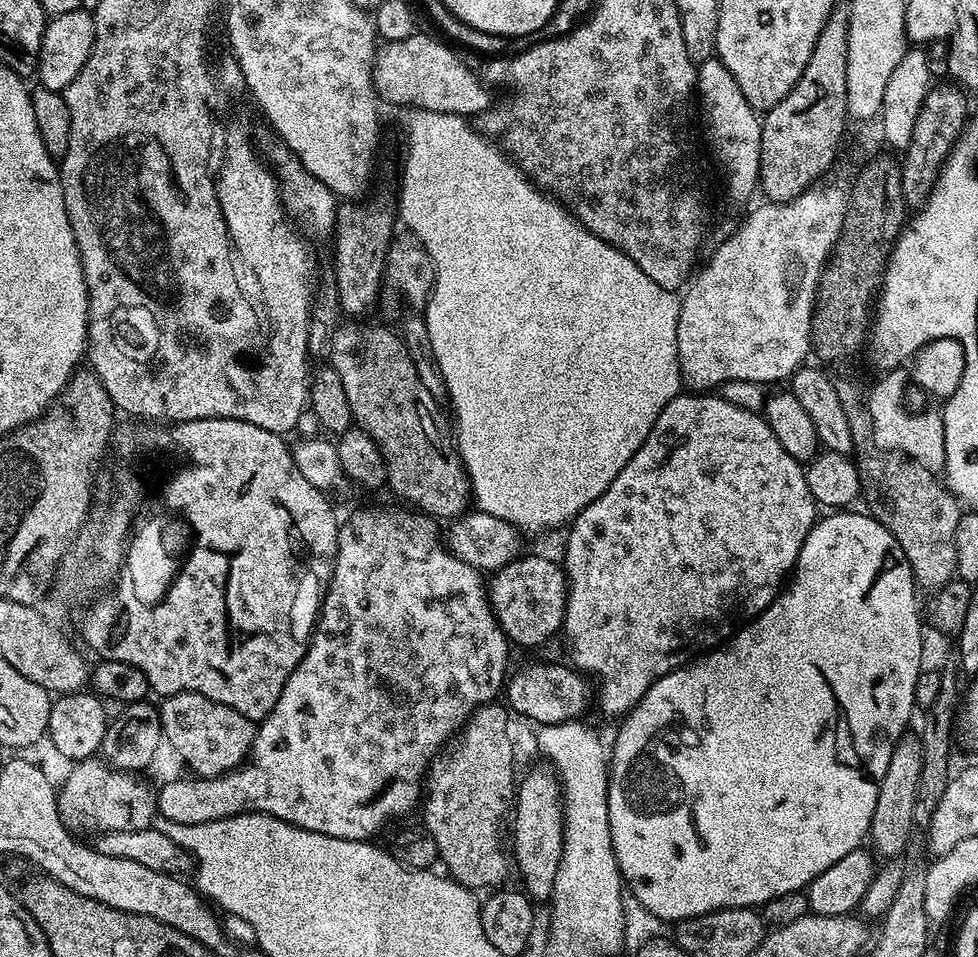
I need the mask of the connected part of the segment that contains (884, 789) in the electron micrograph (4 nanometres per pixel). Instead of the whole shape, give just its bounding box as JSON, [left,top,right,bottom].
[870,735,923,858]

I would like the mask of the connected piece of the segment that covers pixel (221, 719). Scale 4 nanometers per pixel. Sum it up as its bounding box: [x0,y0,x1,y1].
[158,692,257,777]

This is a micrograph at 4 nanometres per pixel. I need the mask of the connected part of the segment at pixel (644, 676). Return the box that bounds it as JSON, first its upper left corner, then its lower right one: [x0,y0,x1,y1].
[562,394,818,717]

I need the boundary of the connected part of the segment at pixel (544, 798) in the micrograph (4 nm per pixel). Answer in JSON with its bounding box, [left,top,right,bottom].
[514,762,564,901]

